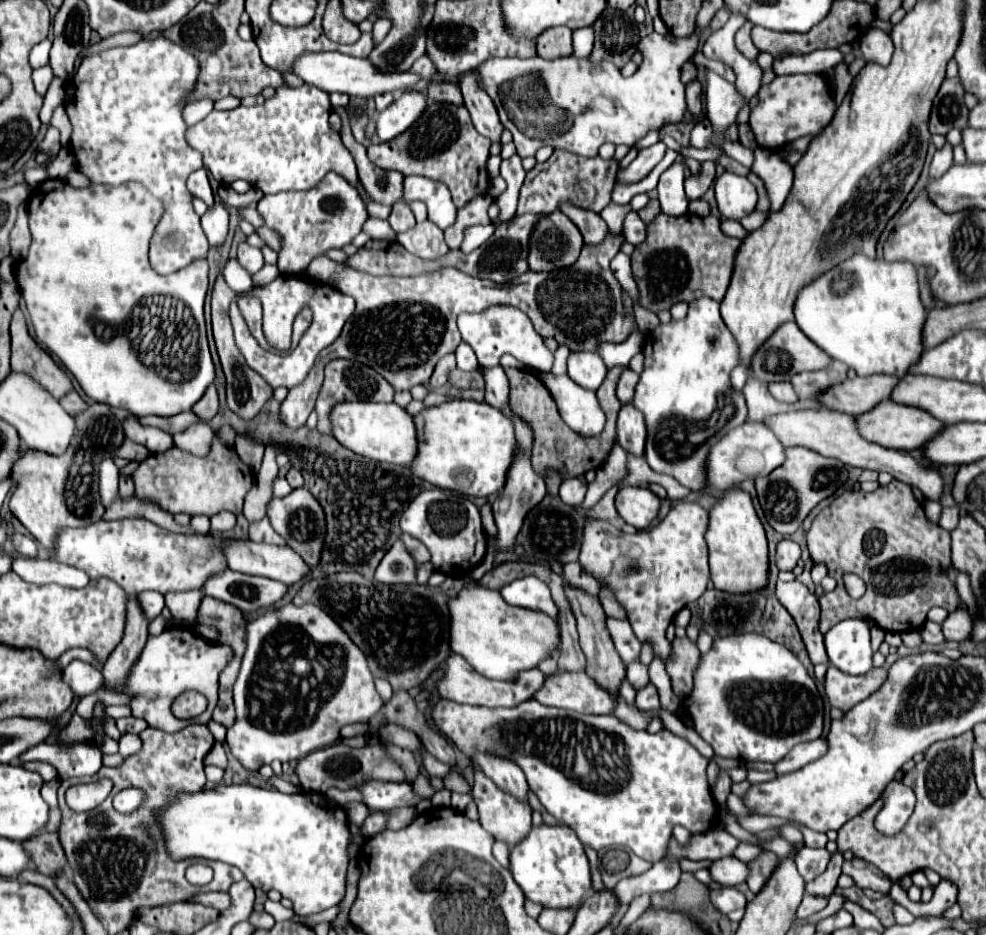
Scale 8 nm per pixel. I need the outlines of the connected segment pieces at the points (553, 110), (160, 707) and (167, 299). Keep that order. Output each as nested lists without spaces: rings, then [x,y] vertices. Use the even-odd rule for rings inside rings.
[[[649,34],[643,38],[643,62],[637,68],[637,72],[629,78],[623,78],[619,68],[609,64],[609,62],[599,62],[591,64],[589,58],[557,58],[557,60],[543,60],[539,56],[535,58],[493,58],[485,60],[479,64],[477,76],[479,76],[479,86],[491,96],[501,124],[513,134],[513,142],[517,146],[517,154],[521,158],[525,156],[535,156],[535,152],[541,146],[553,146],[553,148],[563,148],[573,154],[591,158],[597,154],[599,146],[605,142],[613,144],[627,144],[633,146],[639,142],[643,136],[647,136],[651,130],[659,130],[665,124],[677,124],[683,120],[687,112],[685,104],[685,86],[681,82],[681,66],[691,58],[691,52],[695,52],[699,46],[699,36],[693,34],[689,38],[671,38],[671,34]],[[535,74],[555,74],[555,104],[551,102],[545,86],[537,88],[537,76]],[[597,96],[605,96],[613,102],[611,110],[591,110],[591,102]]]
[[[169,628],[169,630],[163,630],[159,636],[149,636],[123,688],[125,694],[133,696],[131,700],[133,716],[143,718],[147,720],[149,726],[165,730],[165,732],[177,732],[179,728],[185,728],[187,724],[203,722],[203,716],[201,720],[179,720],[171,712],[171,704],[179,694],[187,690],[195,690],[207,696],[207,702],[209,702],[207,722],[209,722],[211,712],[218,704],[219,674],[231,662],[231,658],[233,658],[231,646],[207,644],[205,640],[199,640],[199,636],[195,636],[193,630],[189,628]]]
[[[45,180],[39,184],[29,200],[29,228],[31,228],[31,248],[27,258],[17,266],[17,282],[21,288],[21,296],[25,298],[31,322],[35,326],[37,342],[49,348],[53,354],[61,358],[65,368],[75,376],[75,380],[81,384],[83,392],[93,398],[95,402],[103,402],[109,406],[119,406],[129,410],[135,416],[175,416],[179,412],[187,412],[193,408],[193,404],[205,394],[207,386],[215,380],[215,368],[207,346],[207,334],[205,334],[205,320],[203,320],[203,300],[207,294],[207,260],[197,258],[193,260],[185,270],[179,270],[171,276],[157,274],[147,258],[149,240],[163,216],[163,204],[149,194],[141,184],[129,182],[129,184],[89,184],[87,188],[73,188],[65,180]]]

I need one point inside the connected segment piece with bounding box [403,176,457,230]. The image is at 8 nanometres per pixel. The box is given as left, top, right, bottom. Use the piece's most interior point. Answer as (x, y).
(441, 209)

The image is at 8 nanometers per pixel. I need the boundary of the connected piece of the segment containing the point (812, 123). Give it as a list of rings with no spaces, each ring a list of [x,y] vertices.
[[[793,74],[777,76],[773,82],[763,84],[757,92],[757,104],[751,112],[751,132],[759,148],[781,150],[803,136],[821,134],[833,120],[837,104],[831,96],[831,86],[821,74]]]

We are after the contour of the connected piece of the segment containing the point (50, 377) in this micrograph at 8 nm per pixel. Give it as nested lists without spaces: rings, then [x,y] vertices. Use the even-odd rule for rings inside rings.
[[[19,308],[15,310],[11,320],[11,368],[33,376],[57,400],[65,396],[69,390],[73,390],[73,384],[67,378],[67,374],[29,336],[25,316]]]

